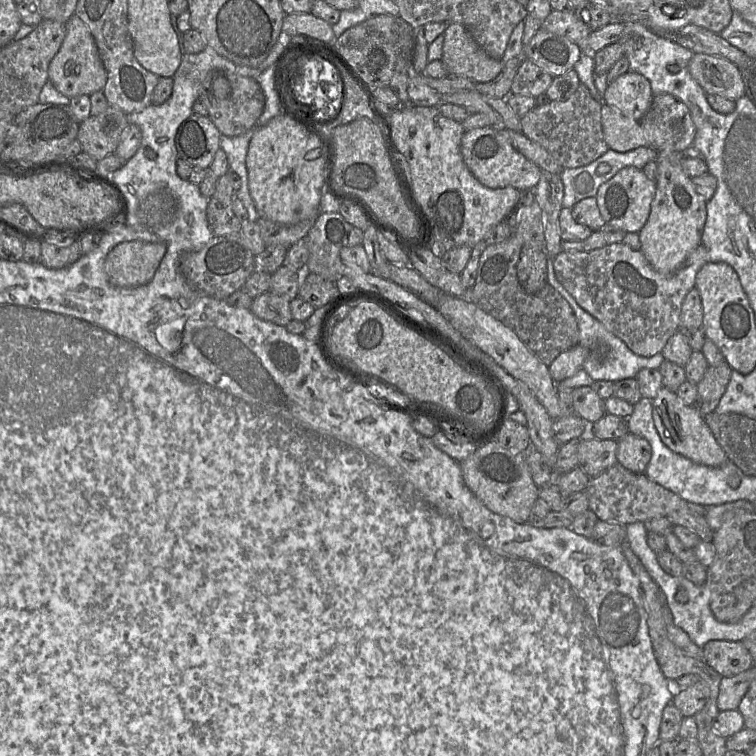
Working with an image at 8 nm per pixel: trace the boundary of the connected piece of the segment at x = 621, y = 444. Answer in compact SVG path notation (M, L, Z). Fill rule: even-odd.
M629 432L617 442L617 463L633 473L645 474L651 459L649 442L643 437Z

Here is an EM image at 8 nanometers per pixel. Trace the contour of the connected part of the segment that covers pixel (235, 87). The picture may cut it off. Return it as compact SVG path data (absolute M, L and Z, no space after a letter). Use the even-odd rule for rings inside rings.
M228 71L208 72L198 97L206 106L208 117L222 135L236 137L253 130L265 107L265 95L255 78L245 77ZM217 76L225 76L230 82L231 93L226 99L217 98L212 89L212 80Z

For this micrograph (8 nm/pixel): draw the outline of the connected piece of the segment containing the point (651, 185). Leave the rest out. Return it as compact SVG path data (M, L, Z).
M630 166L621 169L610 180L603 183L595 198L606 223L626 233L638 233L648 221L655 193L656 183L651 181L643 170Z

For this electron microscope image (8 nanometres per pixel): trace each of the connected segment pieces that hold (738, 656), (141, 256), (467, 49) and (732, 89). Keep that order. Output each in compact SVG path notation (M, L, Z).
M711 640L702 650L703 660L722 677L735 676L755 664L741 641Z
M122 242L110 250L104 261L106 278L121 288L146 285L154 277L166 250L163 242Z
M447 23L443 33L442 61L452 73L477 83L494 80L502 71L501 60L491 58L458 23Z
M694 53L688 68L706 94L716 94L734 101L744 96L740 71L727 58Z

